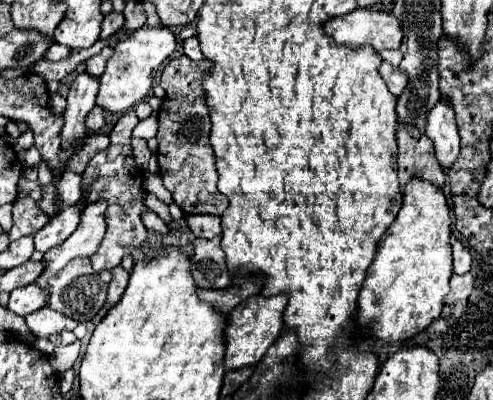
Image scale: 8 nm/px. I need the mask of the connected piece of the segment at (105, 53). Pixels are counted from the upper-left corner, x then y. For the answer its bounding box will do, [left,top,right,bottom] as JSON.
[85,47,113,79]

